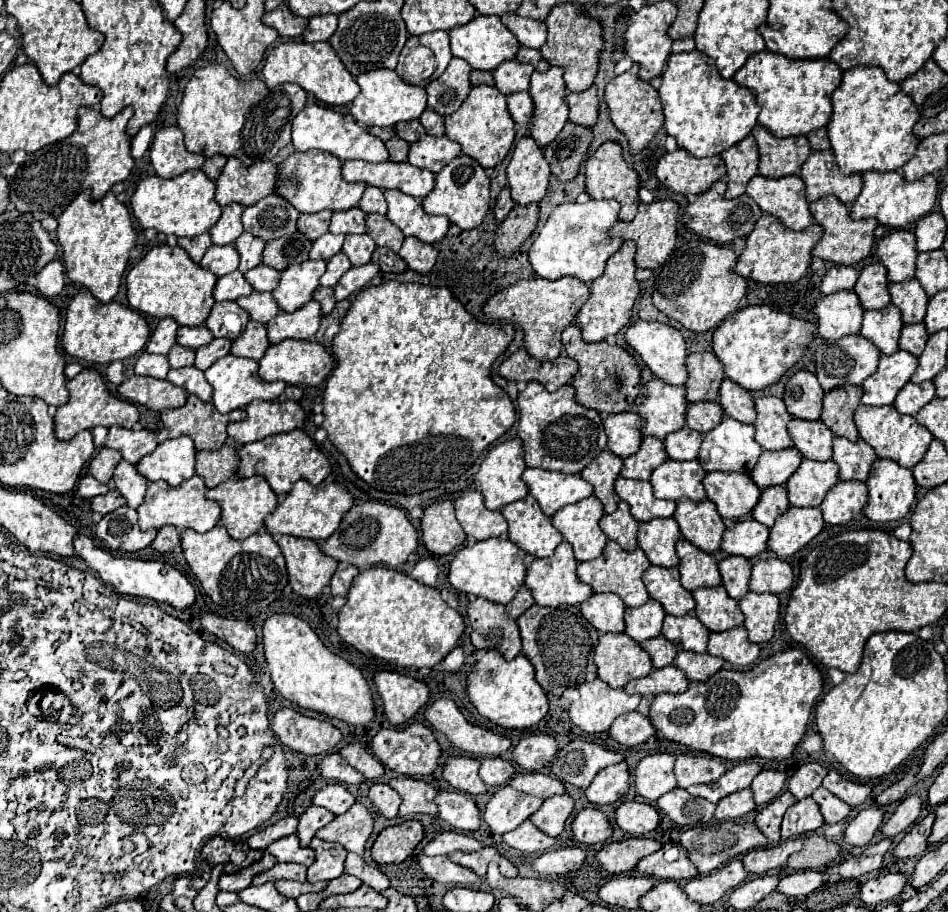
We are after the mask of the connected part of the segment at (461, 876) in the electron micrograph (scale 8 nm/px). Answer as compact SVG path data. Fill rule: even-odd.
M419 856L419 864L423 868L423 872L439 882L439 884L447 884L447 886L461 886L461 888L475 888L477 884L477 874L473 874L469 868L463 868L455 862L451 862L447 856Z

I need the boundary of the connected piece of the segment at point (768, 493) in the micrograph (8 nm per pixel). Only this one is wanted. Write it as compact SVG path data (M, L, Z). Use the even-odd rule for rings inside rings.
M771 486L761 492L761 500L753 506L751 516L757 522L771 528L775 524L775 518L783 514L787 508L789 508L789 500L787 500L785 486Z

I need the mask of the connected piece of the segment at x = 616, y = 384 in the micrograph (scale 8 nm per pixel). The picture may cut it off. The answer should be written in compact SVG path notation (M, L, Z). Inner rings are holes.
M571 324L565 328L561 334L561 344L565 348L565 354L571 356L579 364L579 372L573 376L573 388L577 402L585 408L593 408L599 414L617 414L631 410L637 392L641 392L641 382L639 382L639 366L637 362L619 346L609 346L607 342L593 342L587 344L581 340L581 330ZM603 366L603 380L597 384L597 370Z

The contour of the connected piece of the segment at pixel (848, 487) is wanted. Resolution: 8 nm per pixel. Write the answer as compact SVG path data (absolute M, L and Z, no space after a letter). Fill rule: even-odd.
M839 482L829 488L819 510L827 524L847 524L851 518L861 514L867 502L867 488L863 482Z

